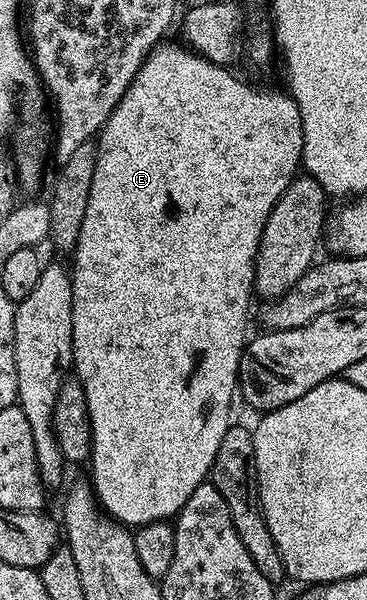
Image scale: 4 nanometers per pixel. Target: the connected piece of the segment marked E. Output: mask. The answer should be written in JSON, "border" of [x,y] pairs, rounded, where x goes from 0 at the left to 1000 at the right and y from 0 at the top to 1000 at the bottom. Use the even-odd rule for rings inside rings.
{"border":[[[436,70],[414,80],[379,110],[351,148],[341,148],[319,182],[308,182],[264,227],[264,275],[253,282],[253,308],[243,313],[243,342],[232,348],[232,368],[221,368],[221,395],[210,395],[199,420],[204,445],[191,447],[199,475],[193,603],[210,608],[199,625],[232,648],[248,695],[243,803],[272,847],[316,872],[332,872],[349,882],[474,867],[504,835],[526,828],[526,815],[567,803],[602,728],[613,728],[635,708],[629,670],[646,665],[651,603],[676,563],[673,517],[689,500],[695,430],[706,420],[711,388],[749,337],[809,295],[826,262],[826,210],[815,173],[779,150],[703,152],[640,132],[638,122],[619,118],[629,115],[616,110],[569,102],[507,75],[455,70]]]}

